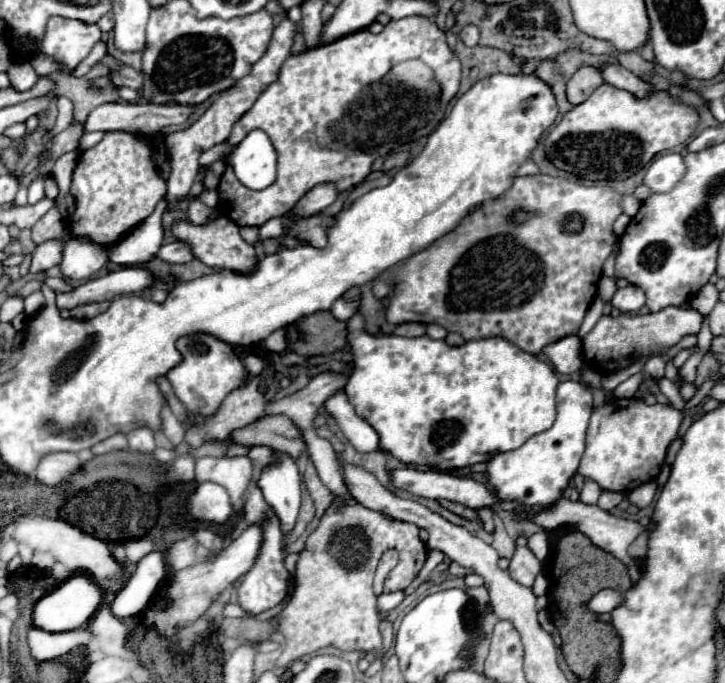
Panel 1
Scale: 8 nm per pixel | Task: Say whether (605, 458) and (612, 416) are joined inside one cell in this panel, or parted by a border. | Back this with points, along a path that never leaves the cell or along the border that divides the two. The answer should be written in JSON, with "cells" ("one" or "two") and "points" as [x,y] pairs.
{"cells":"one","points":[[605,437]]}

